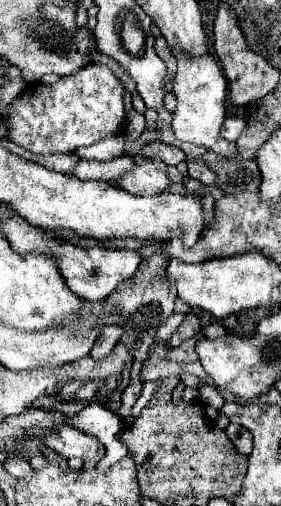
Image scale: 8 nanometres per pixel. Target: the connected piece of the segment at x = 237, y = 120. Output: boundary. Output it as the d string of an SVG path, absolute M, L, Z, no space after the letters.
M229 117L221 129L221 137L225 137L227 141L237 141L237 137L241 135L243 129L245 129L243 117Z

